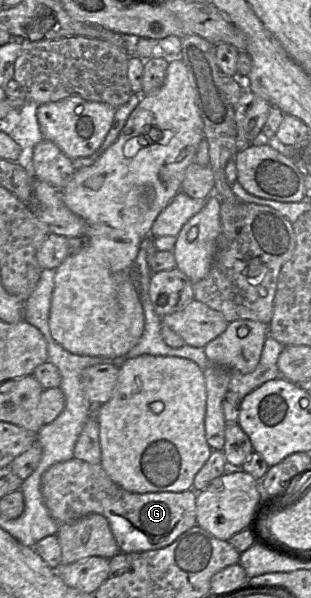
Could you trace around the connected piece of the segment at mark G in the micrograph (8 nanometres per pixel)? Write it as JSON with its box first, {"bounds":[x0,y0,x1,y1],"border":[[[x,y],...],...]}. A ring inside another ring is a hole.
{"bounds":[41,458,197,554],"border":[[[76,458],[50,466],[41,477],[41,492],[50,515],[60,525],[92,513],[103,515],[108,520],[120,551],[124,554],[164,548],[197,525],[197,492],[195,490],[190,489],[183,492],[129,492],[113,482],[101,464],[90,464]]]}

